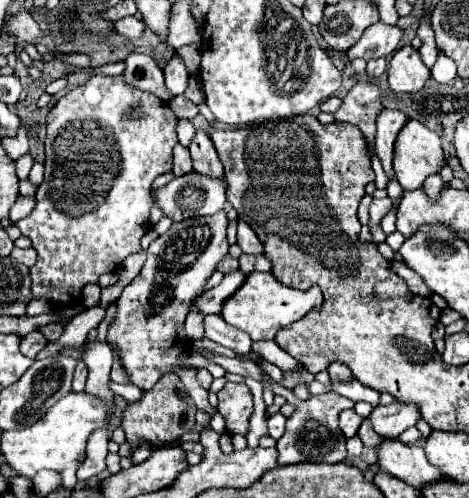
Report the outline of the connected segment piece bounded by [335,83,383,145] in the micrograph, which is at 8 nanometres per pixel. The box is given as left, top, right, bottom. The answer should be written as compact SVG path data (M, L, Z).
M357 83L357 85L345 95L341 107L335 111L335 121L347 121L347 123L357 125L357 127L363 131L363 135L367 137L367 143L371 145L373 139L375 139L375 117L377 117L377 113L383 109L379 97L381 97L381 91L379 91L377 85Z

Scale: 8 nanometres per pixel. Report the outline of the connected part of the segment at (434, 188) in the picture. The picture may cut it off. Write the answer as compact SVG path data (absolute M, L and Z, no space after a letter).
M439 174L430 175L424 182L425 192L429 195L429 197L431 197L432 201L437 199L443 186L444 183Z

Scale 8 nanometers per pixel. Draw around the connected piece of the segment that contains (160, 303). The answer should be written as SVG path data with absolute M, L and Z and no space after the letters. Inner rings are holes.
M225 211L209 215L209 217L191 217L185 221L177 221L171 229L155 239L147 249L147 261L141 273L123 289L117 305L117 319L113 321L107 341L119 345L123 367L139 389L151 389L161 375L173 371L181 377L187 393L195 401L197 409L203 409L211 417L211 427L217 433L225 431L223 417L215 407L207 401L207 389L203 389L195 379L195 369L181 369L177 357L183 351L191 349L187 335L183 331L183 321L189 311L189 303L197 297L207 279L215 273L217 263L227 255L229 243L225 237L227 229L227 215Z

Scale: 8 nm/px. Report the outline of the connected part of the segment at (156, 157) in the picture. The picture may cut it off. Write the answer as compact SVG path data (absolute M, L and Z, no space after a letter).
M93 75L85 85L69 91L65 97L61 97L55 107L49 111L47 115L47 137L45 137L45 179L37 191L37 205L33 209L33 213L29 217L25 217L17 223L17 227L21 229L23 235L27 235L33 241L33 247L37 249L37 263L31 267L31 293L33 297L43 297L47 299L51 305L67 305L67 303L75 303L83 291L85 285L89 283L97 283L97 279L103 273L109 271L117 271L117 267L123 263L123 259L131 253L137 253L141 249L139 241L145 235L145 231L149 229L149 189L151 183L155 181L155 177L165 175L171 171L171 151L173 145L177 143L177 133L175 133L175 125L177 125L177 117L175 113L169 109L169 105L161 99L157 99L153 93L149 91L139 91L135 87L129 87L123 83L123 77L105 77L105 75Z

